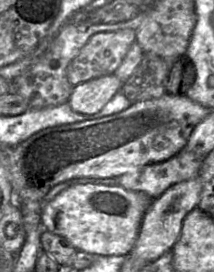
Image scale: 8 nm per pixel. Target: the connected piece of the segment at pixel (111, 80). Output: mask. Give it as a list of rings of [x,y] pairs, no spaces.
[[[115,74],[91,79],[74,86],[67,103],[77,113],[96,114],[121,91],[122,85]]]

